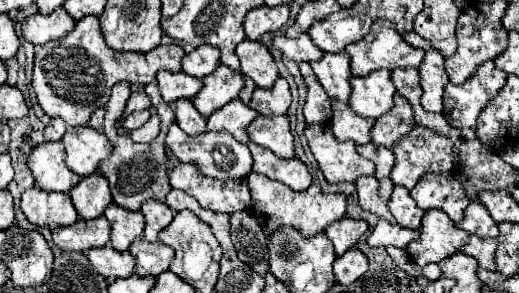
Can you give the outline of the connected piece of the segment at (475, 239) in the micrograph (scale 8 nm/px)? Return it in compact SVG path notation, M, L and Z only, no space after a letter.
M471 236L469 244L461 246L461 252L467 256L473 256L479 262L479 266L485 270L497 270L495 250L497 250L497 240L479 238L479 236Z

